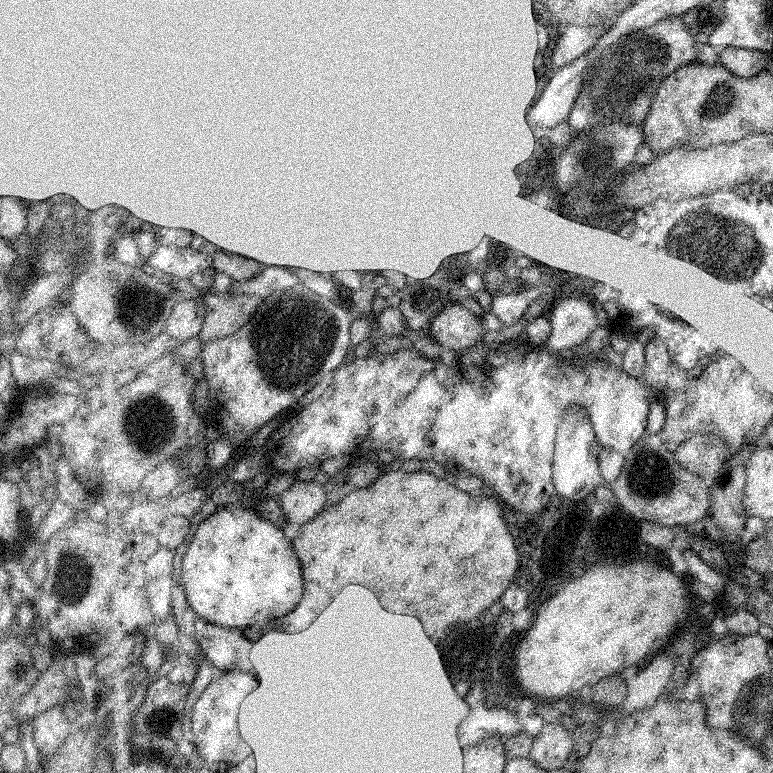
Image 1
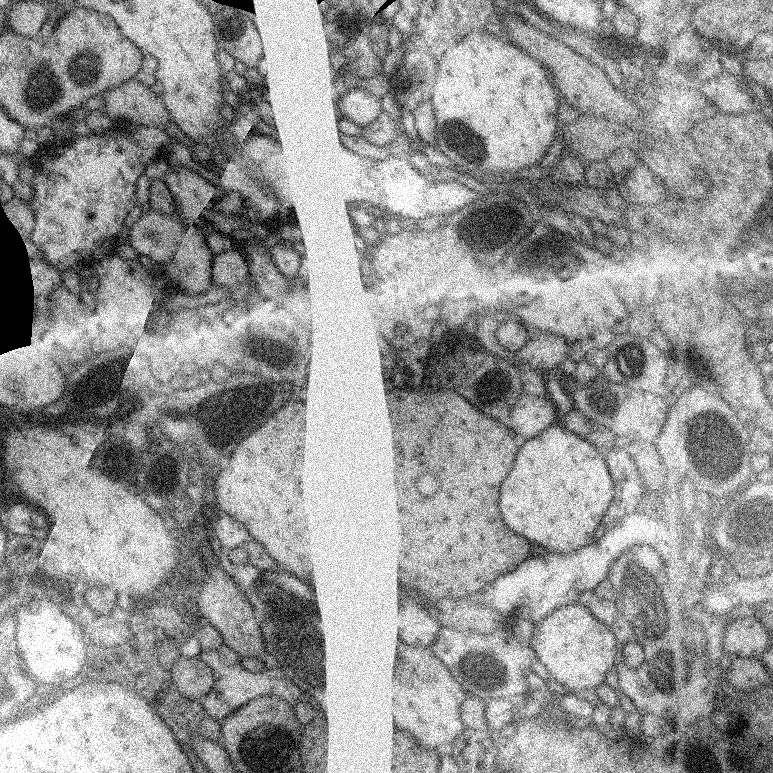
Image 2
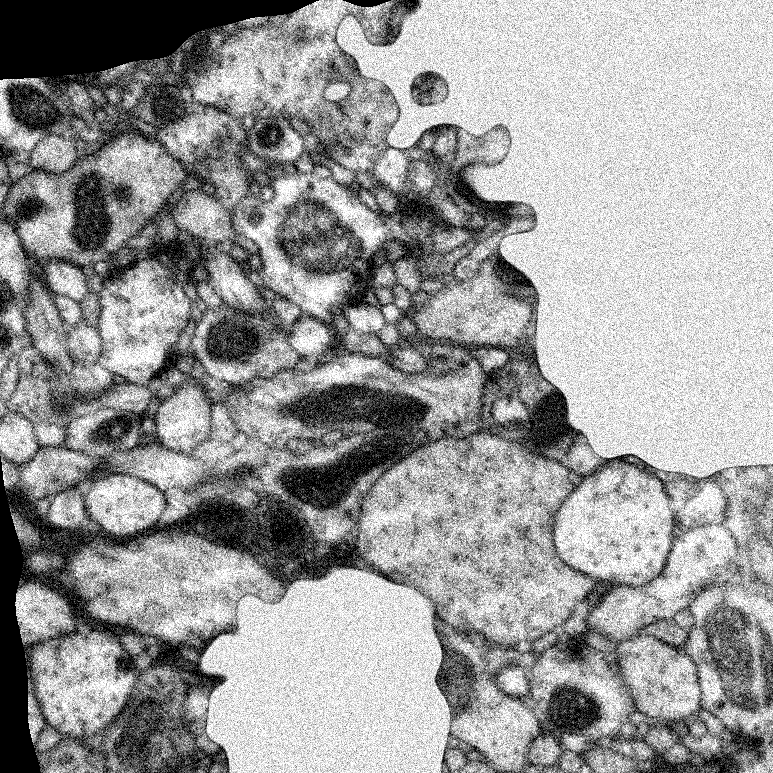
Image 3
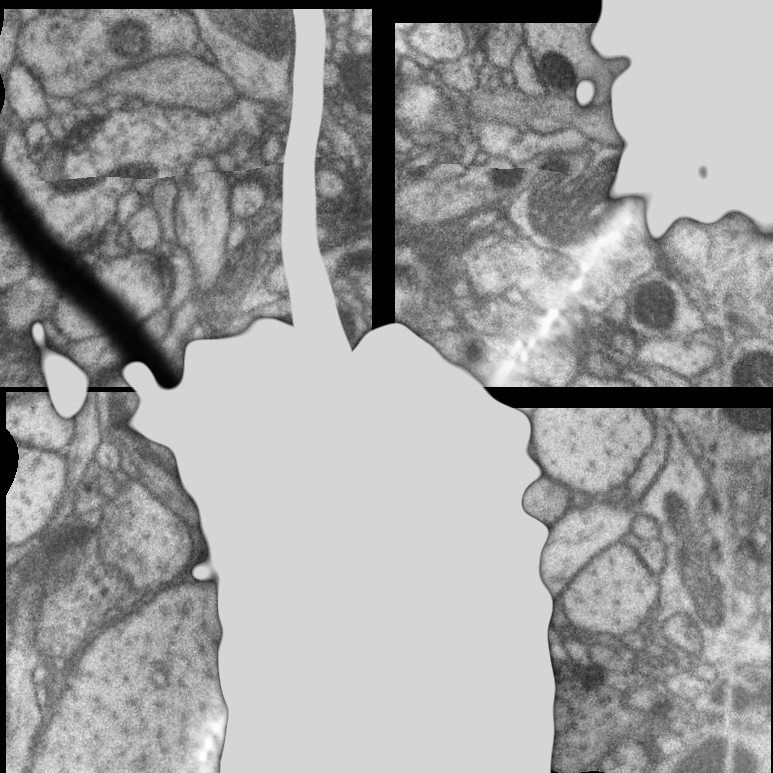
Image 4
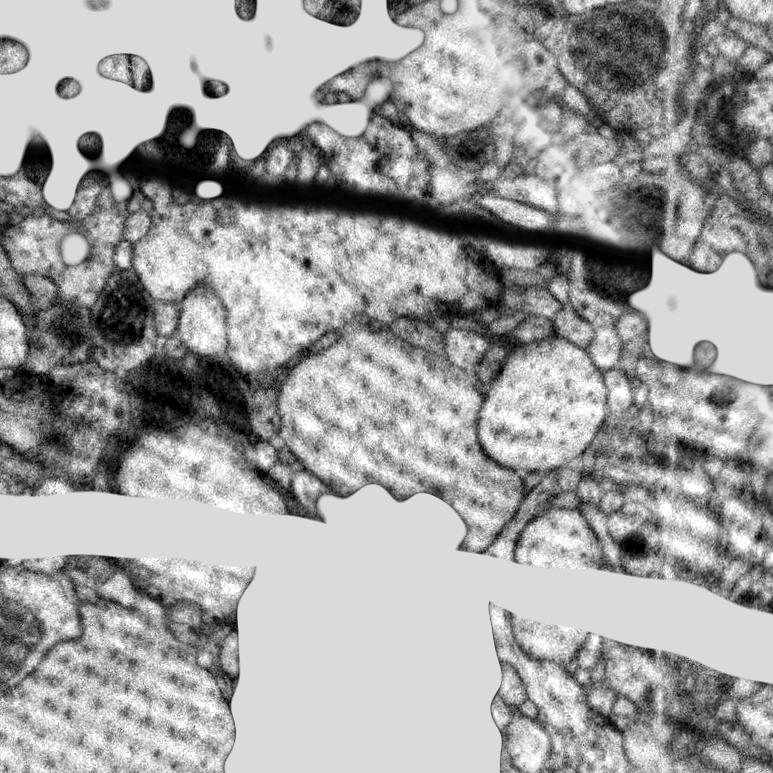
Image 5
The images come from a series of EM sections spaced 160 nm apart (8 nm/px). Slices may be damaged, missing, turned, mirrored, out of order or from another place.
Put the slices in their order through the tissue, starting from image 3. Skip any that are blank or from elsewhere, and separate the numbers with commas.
3, 2, 4, 1, 5

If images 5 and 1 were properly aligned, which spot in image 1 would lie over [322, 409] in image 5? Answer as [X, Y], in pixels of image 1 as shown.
[464, 556]

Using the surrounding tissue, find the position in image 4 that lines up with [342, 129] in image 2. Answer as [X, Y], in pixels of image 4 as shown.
[440, 65]

